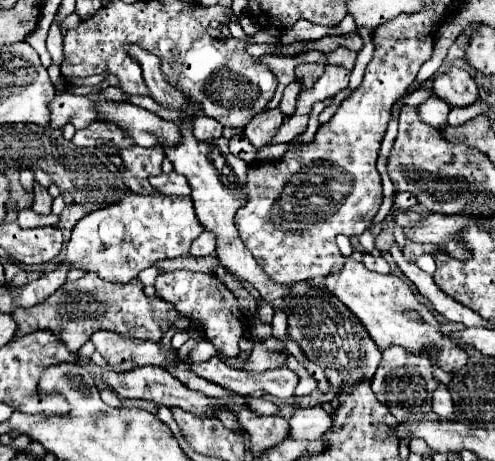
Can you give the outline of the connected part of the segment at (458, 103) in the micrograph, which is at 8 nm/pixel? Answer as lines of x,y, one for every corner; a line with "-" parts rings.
452,66
448,74
434,80
434,94
450,108
466,108
478,100
478,86
468,72

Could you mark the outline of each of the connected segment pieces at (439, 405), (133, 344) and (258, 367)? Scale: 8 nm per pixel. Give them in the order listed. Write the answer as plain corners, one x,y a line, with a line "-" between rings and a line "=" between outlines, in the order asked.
444,384
440,388
436,388
436,392
434,392
432,410
438,414
438,420
444,420
444,422
456,420
456,416
454,416
454,402
450,398
450,392
444,388
=
98,330
92,334
90,340
114,372
130,372
138,366
168,368
172,362
180,360
178,352
172,348
166,350
156,342
128,338
116,332
=
262,340
254,342
252,354
246,360
246,364
242,366
242,370
246,372
262,372
262,370
270,370
276,366
284,366
286,364
286,354
284,352
268,352
262,348

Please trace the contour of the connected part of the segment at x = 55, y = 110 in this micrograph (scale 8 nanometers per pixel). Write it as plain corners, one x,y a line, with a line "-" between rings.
58,94
50,102
52,122
50,128
60,128
64,124
72,124
76,130
88,128
92,122
98,122
98,108
92,96
76,96
76,94

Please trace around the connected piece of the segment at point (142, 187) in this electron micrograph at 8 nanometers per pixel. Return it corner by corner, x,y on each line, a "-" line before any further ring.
124,148
118,152
122,158
122,182
136,194
150,194
154,188
150,186
148,178
162,174
162,148

